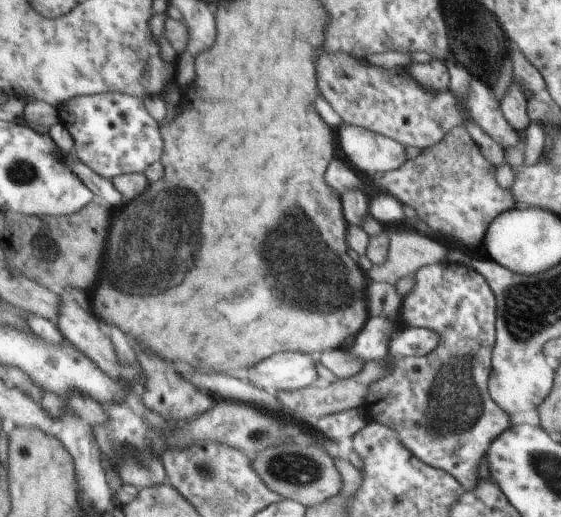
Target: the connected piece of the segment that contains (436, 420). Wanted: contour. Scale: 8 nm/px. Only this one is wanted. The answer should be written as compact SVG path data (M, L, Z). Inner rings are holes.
M441 262L430 265L421 268L421 270L415 274L414 278L415 281L413 282L411 292L409 292L402 300L401 309L399 310L399 320L404 327L419 327L435 330L435 332L439 334L441 340L439 340L439 344L437 344L435 351L429 352L426 356L392 357L389 355L388 357L380 359L379 364L383 366L383 380L381 380L381 382L377 380L377 382L373 382L372 386L369 386L368 398L365 398L365 402L361 404L361 408L369 414L369 418L375 423L381 423L385 426L392 427L400 436L401 443L403 443L413 455L416 455L417 458L423 459L429 466L441 468L441 470L445 470L447 474L451 474L453 478L461 484L461 487L463 487L464 490L475 490L477 480L479 480L479 478L477 478L479 475L479 464L485 461L485 458L483 457L485 456L485 451L489 449L489 446L496 441L505 430L508 430L512 426L511 416L495 404L488 392L488 377L489 374L491 374L491 358L496 342L497 330L496 292L492 290L492 286L483 274L479 274L479 272L473 270L472 267L459 266L459 264L453 264L453 266L451 266L451 264Z

